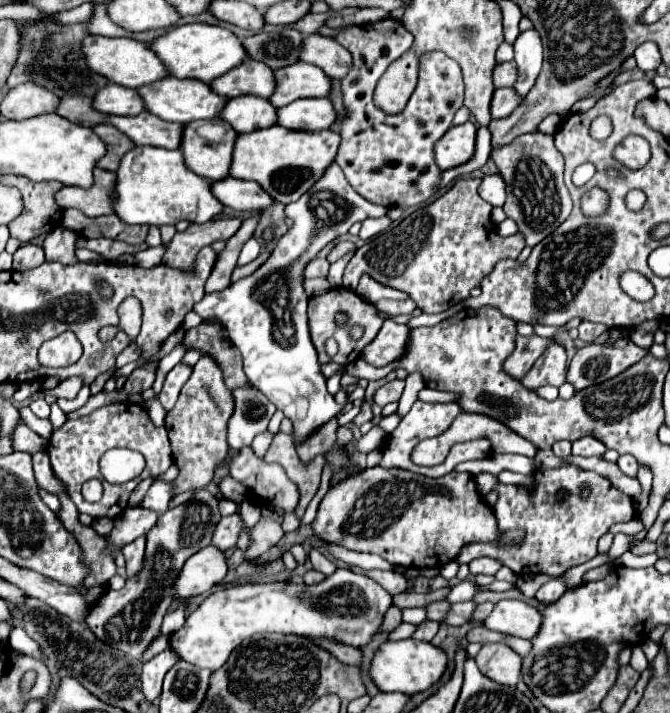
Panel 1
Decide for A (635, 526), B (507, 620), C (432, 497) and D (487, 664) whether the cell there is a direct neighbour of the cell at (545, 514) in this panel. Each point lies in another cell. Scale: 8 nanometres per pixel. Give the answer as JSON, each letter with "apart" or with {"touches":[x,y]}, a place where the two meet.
{"A":{"touches":[621,522]},"B":"apart","C":{"touches":[496,542]},"D":"apart"}

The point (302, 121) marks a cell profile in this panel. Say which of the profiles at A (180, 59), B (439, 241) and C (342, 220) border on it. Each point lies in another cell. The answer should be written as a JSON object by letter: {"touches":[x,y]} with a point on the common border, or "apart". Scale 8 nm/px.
{"A":"apart","B":"apart","C":"apart"}

